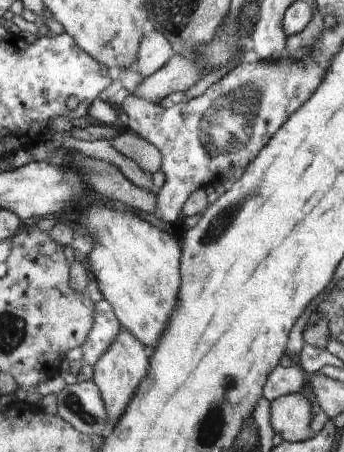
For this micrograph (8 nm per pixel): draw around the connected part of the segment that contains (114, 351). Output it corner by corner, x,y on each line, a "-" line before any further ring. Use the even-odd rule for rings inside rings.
121,326
119,336
93,367
95,370
93,381
100,389
109,414
109,426
112,427
119,420
119,416
126,412
126,408
134,398
134,394
146,378
150,370
150,355
146,346
128,329

